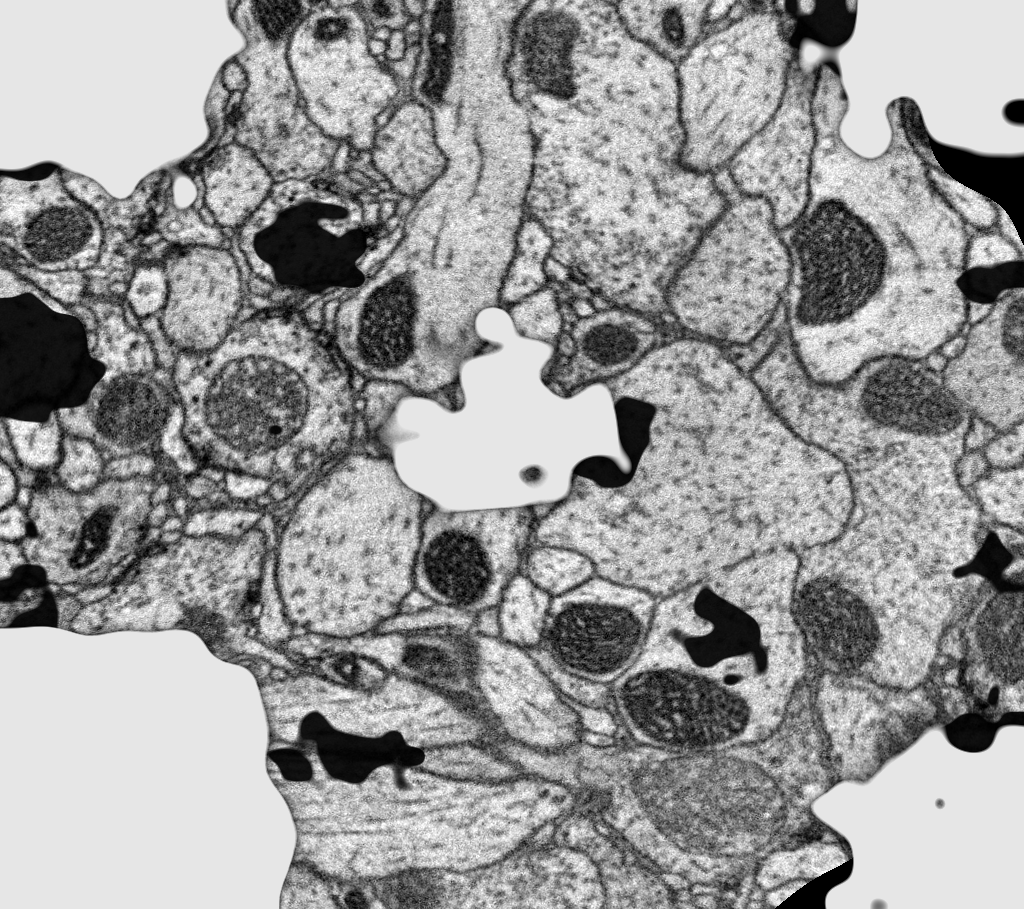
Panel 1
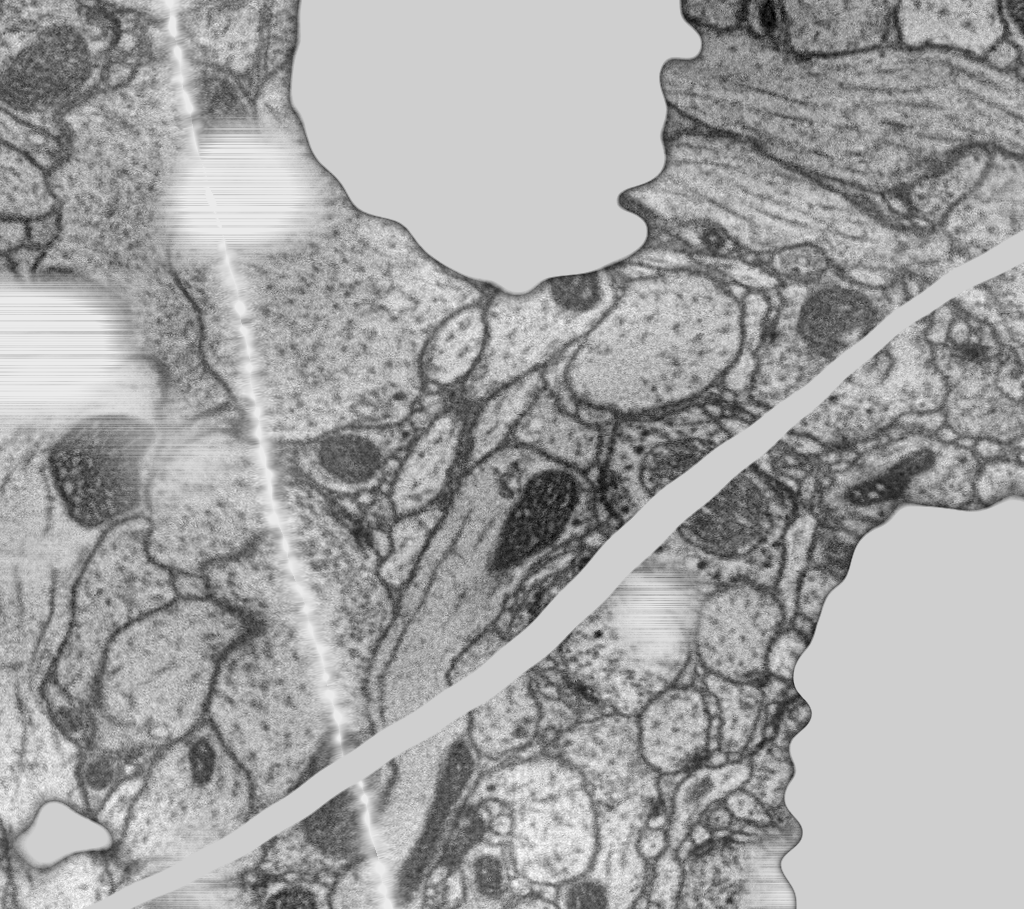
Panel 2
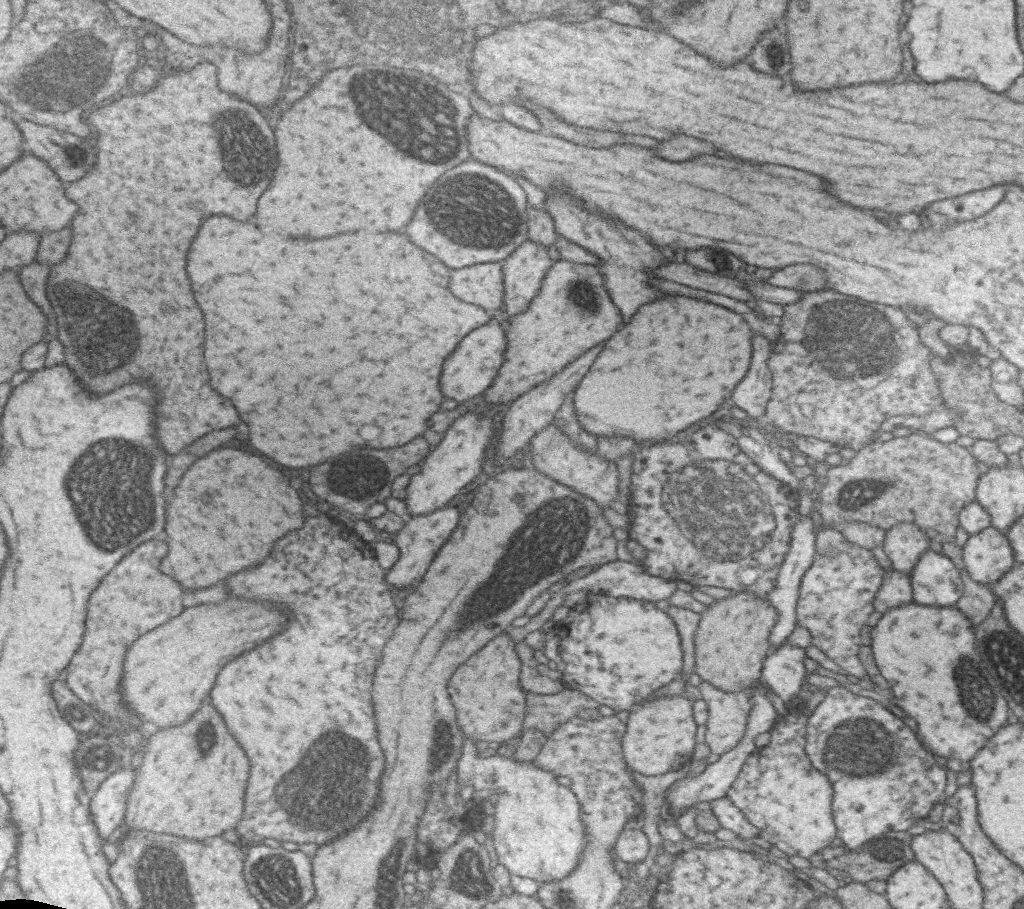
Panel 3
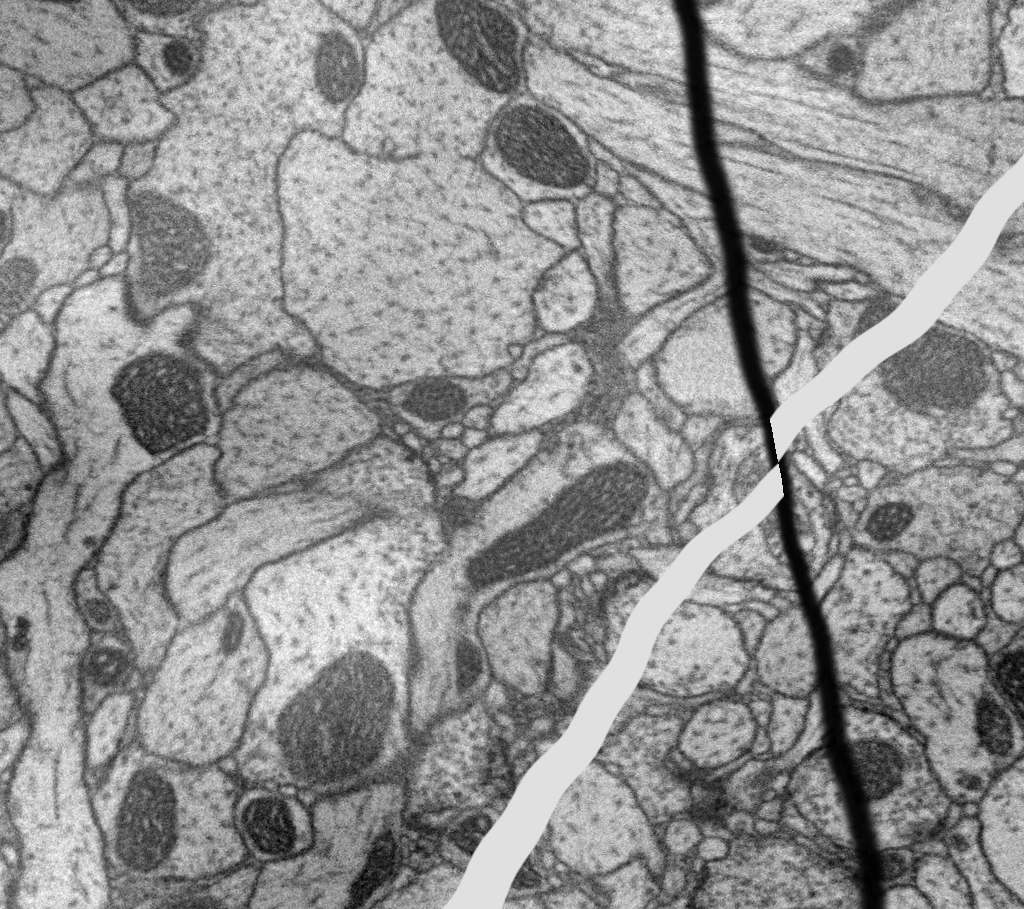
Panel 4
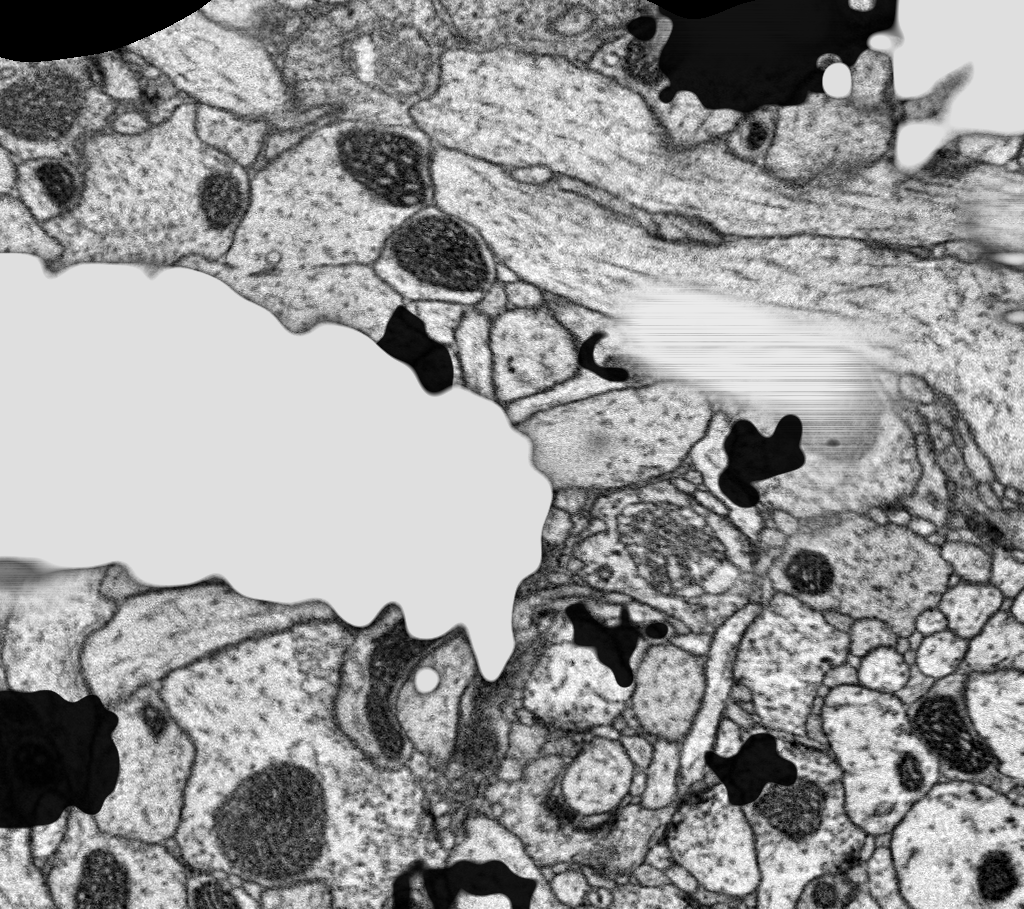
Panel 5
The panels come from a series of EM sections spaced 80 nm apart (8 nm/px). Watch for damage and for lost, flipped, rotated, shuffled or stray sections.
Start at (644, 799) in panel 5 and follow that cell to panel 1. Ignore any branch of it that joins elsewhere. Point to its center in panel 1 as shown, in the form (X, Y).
(181, 224)

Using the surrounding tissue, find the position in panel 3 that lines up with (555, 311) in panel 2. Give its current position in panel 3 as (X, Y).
(566, 329)

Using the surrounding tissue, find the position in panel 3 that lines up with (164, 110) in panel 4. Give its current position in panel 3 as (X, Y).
(72, 207)

